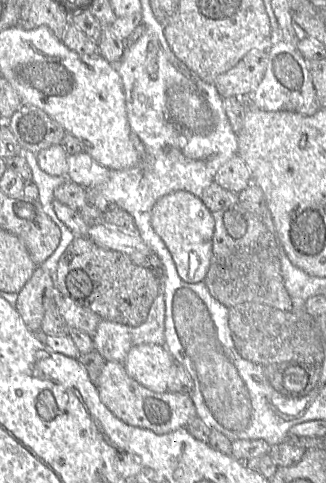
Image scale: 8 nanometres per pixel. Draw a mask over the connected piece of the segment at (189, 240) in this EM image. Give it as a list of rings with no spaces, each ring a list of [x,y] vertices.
[[[185,190],[164,195],[152,208],[151,224],[170,251],[180,278],[187,283],[204,282],[212,257],[215,220],[201,198]]]

